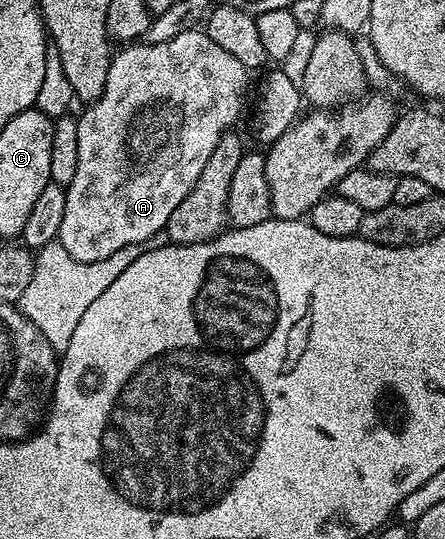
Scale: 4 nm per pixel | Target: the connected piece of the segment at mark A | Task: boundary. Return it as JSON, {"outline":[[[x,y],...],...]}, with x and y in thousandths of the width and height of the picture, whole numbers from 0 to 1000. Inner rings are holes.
{"outline":[[[449,52],[409,59],[409,67],[391,67],[391,74],[373,74],[364,82],[337,82],[326,76],[321,82],[288,82],[263,91],[252,104],[247,134],[238,134],[238,163],[229,178],[220,178],[216,189],[191,195],[189,213],[171,219],[175,314],[166,319],[166,334],[157,334],[157,341],[148,347],[148,401],[139,401],[139,423],[130,443],[139,460],[148,460],[148,468],[157,468],[166,482],[218,486],[238,482],[238,475],[256,475],[265,460],[339,451],[344,447],[339,442],[366,429],[391,386],[400,386],[400,378],[409,378],[409,371],[427,364],[427,349],[445,341],[445,327],[454,327],[454,312],[463,297],[472,297],[472,282],[481,282],[481,275],[490,271],[490,260],[499,260],[499,252],[515,237],[528,236],[521,232],[537,223],[539,210],[548,204],[548,180],[557,174],[557,145],[562,145],[562,134],[548,124],[544,111],[517,104],[508,89],[481,82],[481,74],[472,74],[472,67]]]}

